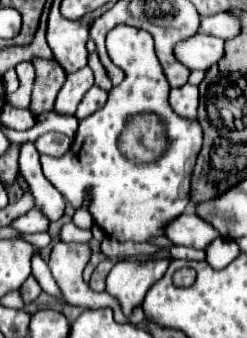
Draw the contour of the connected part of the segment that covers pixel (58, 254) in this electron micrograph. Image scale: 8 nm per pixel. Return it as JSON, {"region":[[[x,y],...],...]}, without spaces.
{"region":[[[55,242],[49,268],[53,272],[53,278],[57,280],[57,286],[61,290],[61,300],[75,306],[87,306],[87,308],[113,308],[114,318],[117,322],[127,322],[123,312],[119,310],[119,304],[109,294],[99,294],[89,288],[89,284],[83,280],[83,270],[91,258],[91,248],[87,243]]]}

